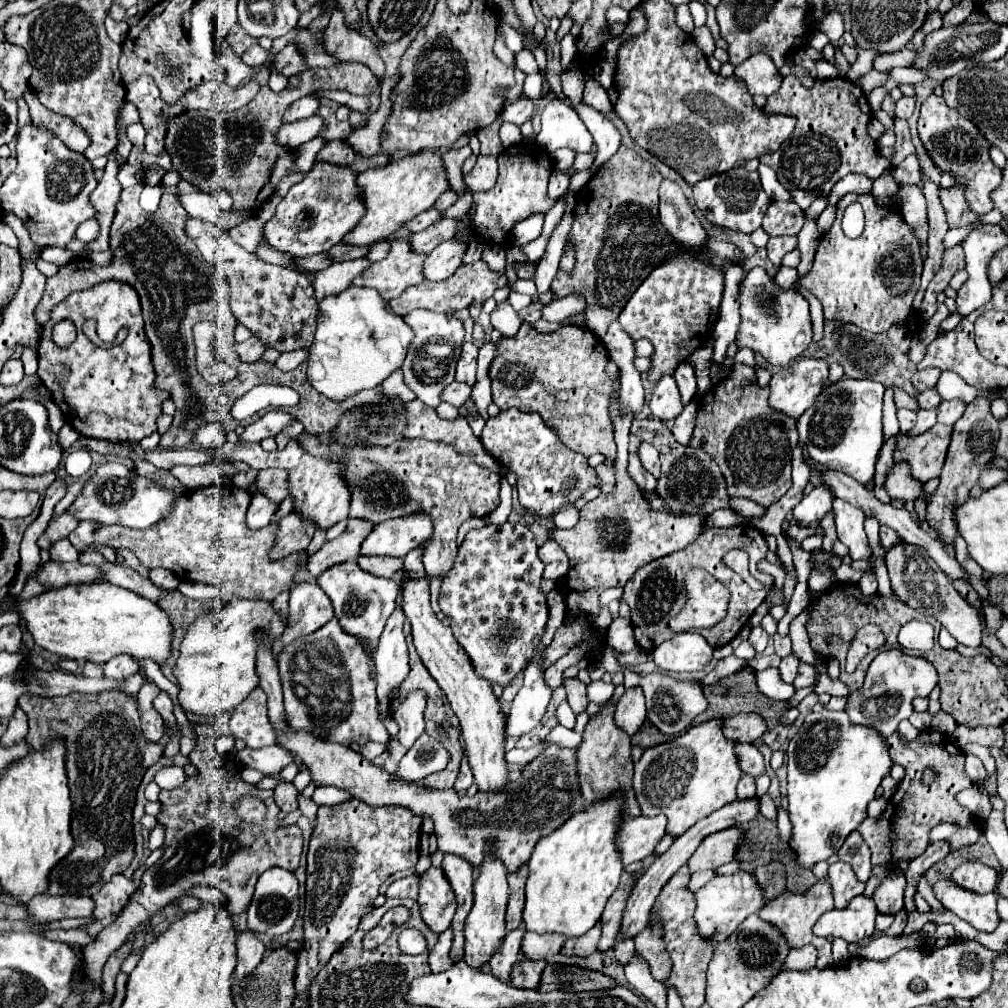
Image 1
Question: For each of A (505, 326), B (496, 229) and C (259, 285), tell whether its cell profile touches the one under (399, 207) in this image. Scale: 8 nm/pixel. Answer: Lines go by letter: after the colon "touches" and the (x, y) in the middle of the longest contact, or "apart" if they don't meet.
A: apart
B: apart
C: apart

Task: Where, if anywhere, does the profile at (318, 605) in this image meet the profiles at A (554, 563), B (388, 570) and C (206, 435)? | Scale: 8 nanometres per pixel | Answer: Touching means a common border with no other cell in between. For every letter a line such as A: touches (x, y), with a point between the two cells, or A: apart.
A: apart
B: apart
C: apart

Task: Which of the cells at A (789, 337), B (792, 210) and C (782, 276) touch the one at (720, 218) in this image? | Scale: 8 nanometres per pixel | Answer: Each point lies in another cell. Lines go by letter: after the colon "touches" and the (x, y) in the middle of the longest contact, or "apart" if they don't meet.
A: apart
B: touches (764, 214)
C: apart

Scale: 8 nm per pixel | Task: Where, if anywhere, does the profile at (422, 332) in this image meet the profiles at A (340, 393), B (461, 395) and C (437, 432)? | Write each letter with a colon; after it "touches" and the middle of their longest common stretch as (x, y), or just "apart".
A: touches (410, 342)
B: touches (443, 390)
C: touches (426, 404)

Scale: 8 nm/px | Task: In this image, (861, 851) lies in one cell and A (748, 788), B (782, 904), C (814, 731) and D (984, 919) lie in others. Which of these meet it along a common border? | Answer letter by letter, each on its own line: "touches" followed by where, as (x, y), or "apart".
A: apart
B: apart
C: touches (845, 839)
D: apart

